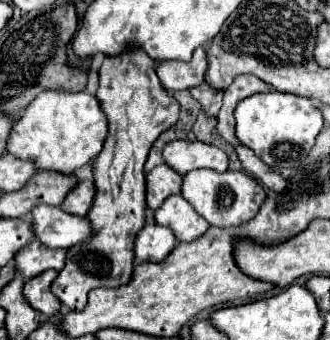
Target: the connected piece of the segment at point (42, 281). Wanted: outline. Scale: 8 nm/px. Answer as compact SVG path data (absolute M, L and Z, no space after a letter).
M45 270L45 274L37 274L37 278L31 278L25 282L23 294L27 302L43 314L43 318L51 318L61 310L61 302L51 294L51 282L55 280L57 270Z

